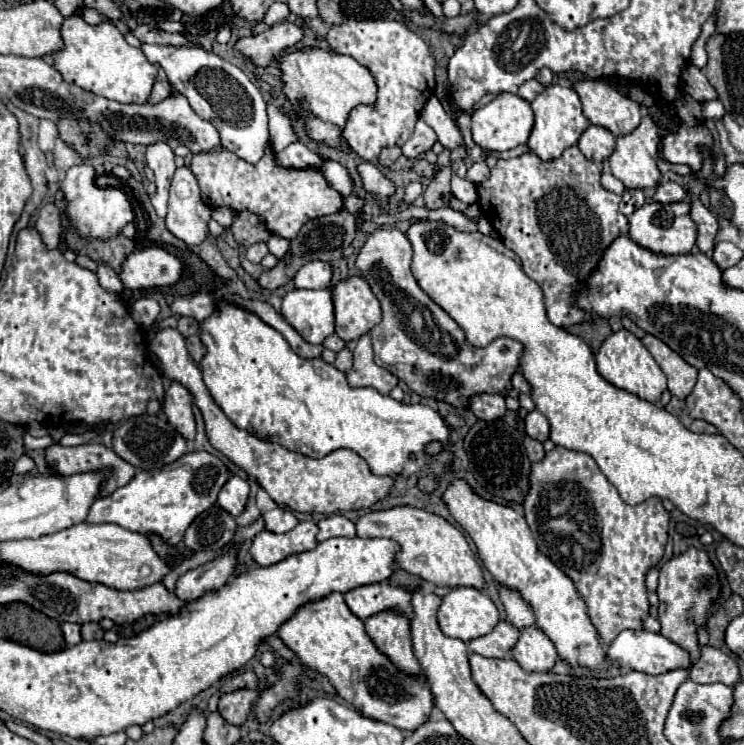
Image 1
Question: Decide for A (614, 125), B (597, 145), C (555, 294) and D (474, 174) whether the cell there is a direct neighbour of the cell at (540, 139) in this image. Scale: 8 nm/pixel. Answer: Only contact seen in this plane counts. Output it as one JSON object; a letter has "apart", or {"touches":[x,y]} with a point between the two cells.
{"A":{"touches":[581,104]},"B":{"touches":[582,133]},"C":{"touches":[552,159]},"D":"apart"}

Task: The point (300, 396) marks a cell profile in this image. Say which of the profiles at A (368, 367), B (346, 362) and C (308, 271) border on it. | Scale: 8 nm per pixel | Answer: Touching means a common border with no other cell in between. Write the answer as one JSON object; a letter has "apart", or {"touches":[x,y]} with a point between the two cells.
{"A":{"touches":[364,386]},"B":{"touches":[338,369]},"C":"apart"}

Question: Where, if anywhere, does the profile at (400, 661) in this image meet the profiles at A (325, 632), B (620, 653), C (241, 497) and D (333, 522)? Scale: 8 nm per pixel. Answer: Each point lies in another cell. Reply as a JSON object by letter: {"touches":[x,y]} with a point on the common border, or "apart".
{"A":{"touches":[385,654]},"B":"apart","C":"apart","D":"apart"}

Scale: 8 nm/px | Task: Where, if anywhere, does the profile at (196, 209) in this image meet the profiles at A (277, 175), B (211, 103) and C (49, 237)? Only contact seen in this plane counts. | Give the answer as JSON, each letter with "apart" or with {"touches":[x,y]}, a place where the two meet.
{"A":{"touches":[199,189]},"B":"apart","C":"apart"}

